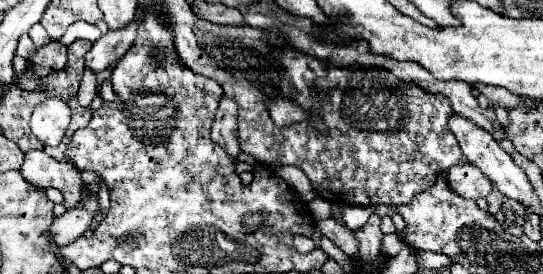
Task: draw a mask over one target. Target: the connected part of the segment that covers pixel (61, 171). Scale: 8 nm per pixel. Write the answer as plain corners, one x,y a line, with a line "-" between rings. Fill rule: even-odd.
42,150
26,152
20,168
22,176
40,188
58,188
64,194
66,204
72,208
80,200
80,172
70,162
58,162

